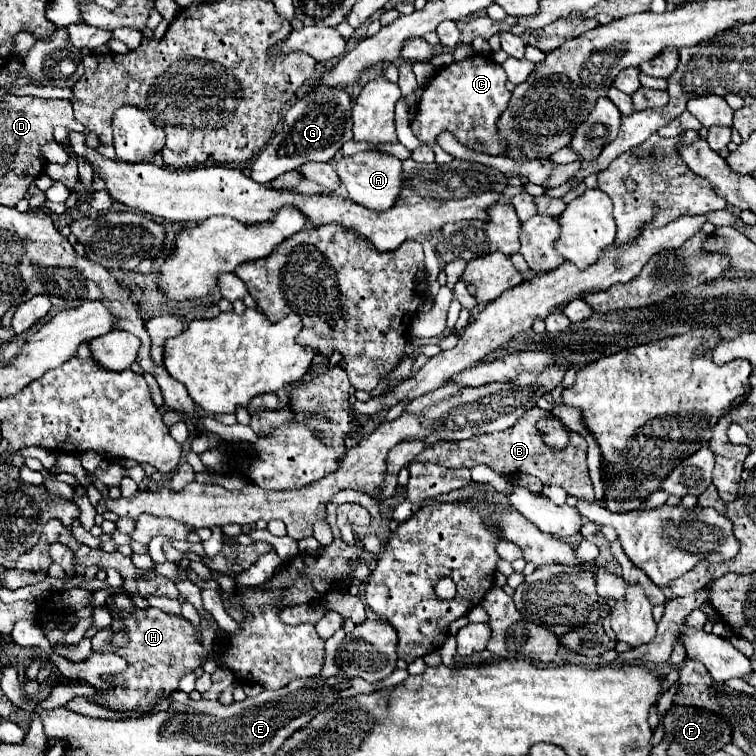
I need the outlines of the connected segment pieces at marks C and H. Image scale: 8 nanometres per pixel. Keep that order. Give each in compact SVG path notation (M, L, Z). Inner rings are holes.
M472 56L462 62L452 62L440 70L432 82L424 88L420 104L416 108L416 118L410 128L424 144L434 144L442 130L452 132L464 146L476 152L486 152L500 156L504 152L504 142L498 138L496 120L508 106L510 92L506 90L504 68L484 56Z
M134 608L132 616L126 616L122 622L114 620L110 630L100 630L92 638L92 648L94 652L116 652L124 656L128 660L128 668L116 676L108 676L108 682L112 682L114 690L104 692L102 698L94 702L112 710L150 710L160 696L178 690L178 684L184 674L194 672L204 662L206 654L198 654L198 644L194 636L196 632L190 620L166 614L158 608ZM120 630L124 630L130 640L126 648L116 648L112 644L112 636Z

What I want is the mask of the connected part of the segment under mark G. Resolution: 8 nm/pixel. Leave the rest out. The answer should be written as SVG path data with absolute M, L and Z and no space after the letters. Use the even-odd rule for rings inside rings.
M320 90L312 98L298 96L296 104L286 112L282 124L272 134L264 150L252 160L250 178L258 184L268 184L276 176L300 168L304 162L328 162L340 150L344 140L352 138L352 100L346 90Z

